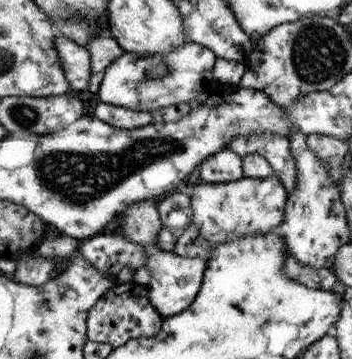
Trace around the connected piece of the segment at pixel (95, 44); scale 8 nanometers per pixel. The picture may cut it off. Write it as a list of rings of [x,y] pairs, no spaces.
[[[92,37],[84,42],[83,46],[89,53],[90,63],[90,78],[88,78],[86,90],[95,93],[102,81],[106,66],[118,58],[123,51],[112,37]]]

